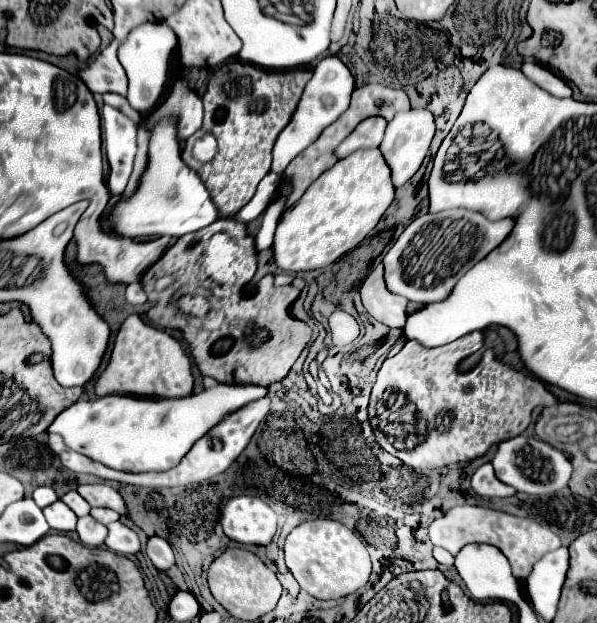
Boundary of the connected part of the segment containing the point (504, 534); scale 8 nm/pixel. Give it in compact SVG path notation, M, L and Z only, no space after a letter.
M455 506L445 516L437 518L429 526L429 536L435 546L441 546L449 550L451 554L457 554L465 544L471 542L485 542L491 546L497 546L507 560L511 562L511 568L515 570L517 580L525 580L525 576L531 572L533 564L551 550L557 550L561 546L561 540L557 534L553 534L549 528L537 524L533 518L519 518L511 516L499 510L483 508L483 506Z

